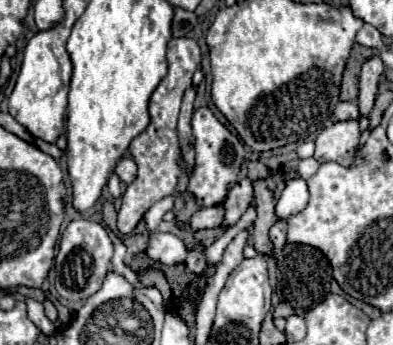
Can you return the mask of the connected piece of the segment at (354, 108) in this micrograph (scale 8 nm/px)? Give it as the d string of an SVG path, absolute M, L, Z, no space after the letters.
M348 101L348 103L338 103L338 107L334 109L334 121L348 121L348 119L358 119L358 105Z

